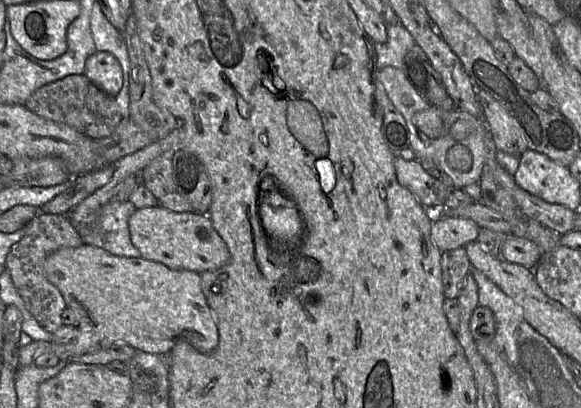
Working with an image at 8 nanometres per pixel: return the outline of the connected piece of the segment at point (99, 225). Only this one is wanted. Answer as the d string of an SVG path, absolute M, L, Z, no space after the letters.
M130 200L109 201L98 212L91 228L78 225L76 230L85 244L104 249L113 255L139 258L141 253L131 241L128 225L135 210Z

